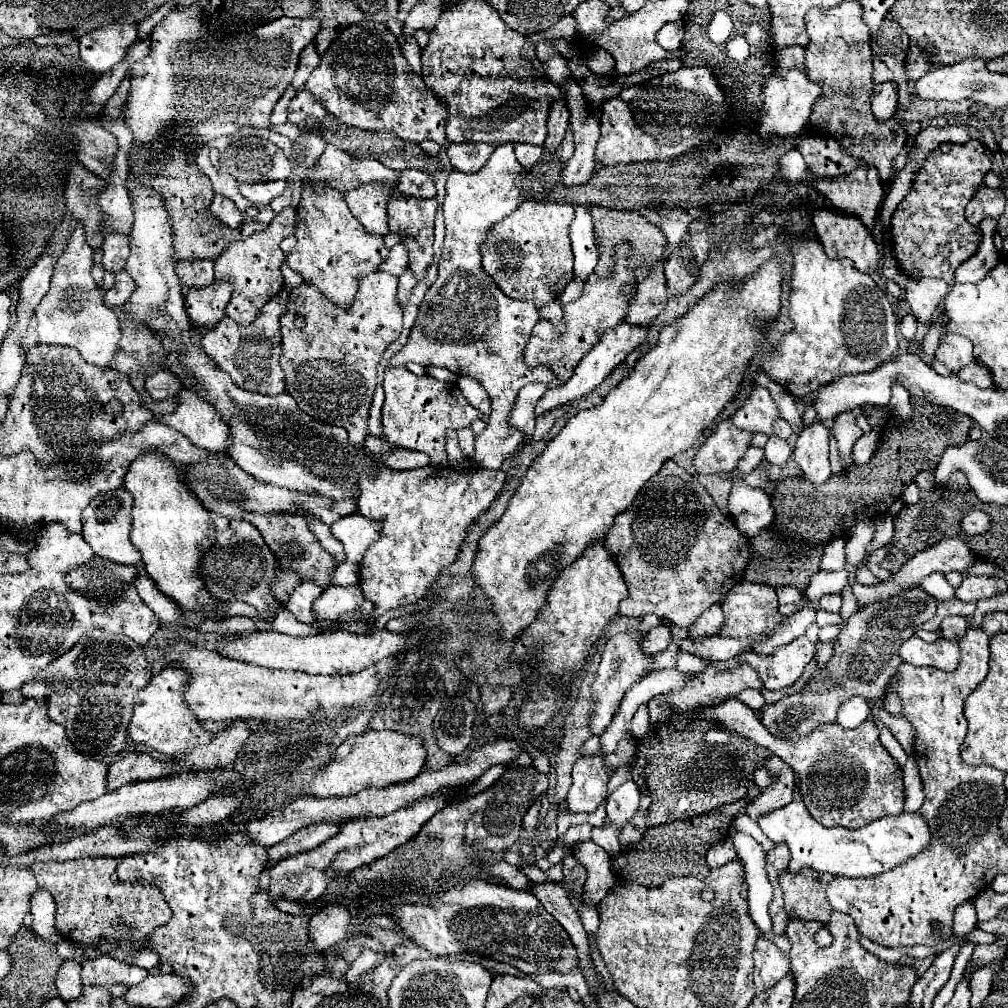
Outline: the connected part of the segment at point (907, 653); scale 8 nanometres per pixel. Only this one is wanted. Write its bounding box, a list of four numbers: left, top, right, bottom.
[900,636,960,672]

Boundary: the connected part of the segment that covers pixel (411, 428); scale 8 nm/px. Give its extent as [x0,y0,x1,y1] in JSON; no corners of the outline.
[382,368,482,466]

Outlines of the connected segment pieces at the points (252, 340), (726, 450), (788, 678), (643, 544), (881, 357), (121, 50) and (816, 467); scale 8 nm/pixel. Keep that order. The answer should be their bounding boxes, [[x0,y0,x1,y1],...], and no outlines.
[[200,288,290,394],[694,424,752,474],[709,636,814,690],[604,460,750,628],[764,238,898,398],[78,24,136,74],[792,421,832,484]]

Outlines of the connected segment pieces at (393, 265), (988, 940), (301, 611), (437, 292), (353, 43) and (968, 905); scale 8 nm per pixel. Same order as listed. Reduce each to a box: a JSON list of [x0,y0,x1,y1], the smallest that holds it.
[[378,242,408,276],[966,928,996,944],[284,582,322,624],[406,142,564,470],[306,22,450,146],[954,900,976,936]]

